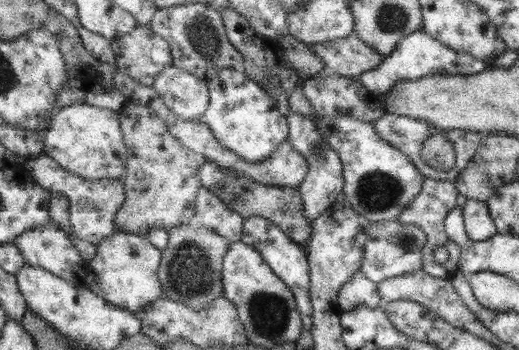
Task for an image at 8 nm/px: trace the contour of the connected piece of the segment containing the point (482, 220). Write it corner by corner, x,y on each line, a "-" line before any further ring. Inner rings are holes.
467,199
462,212
464,228
471,241
488,240
497,233
496,223
486,203

